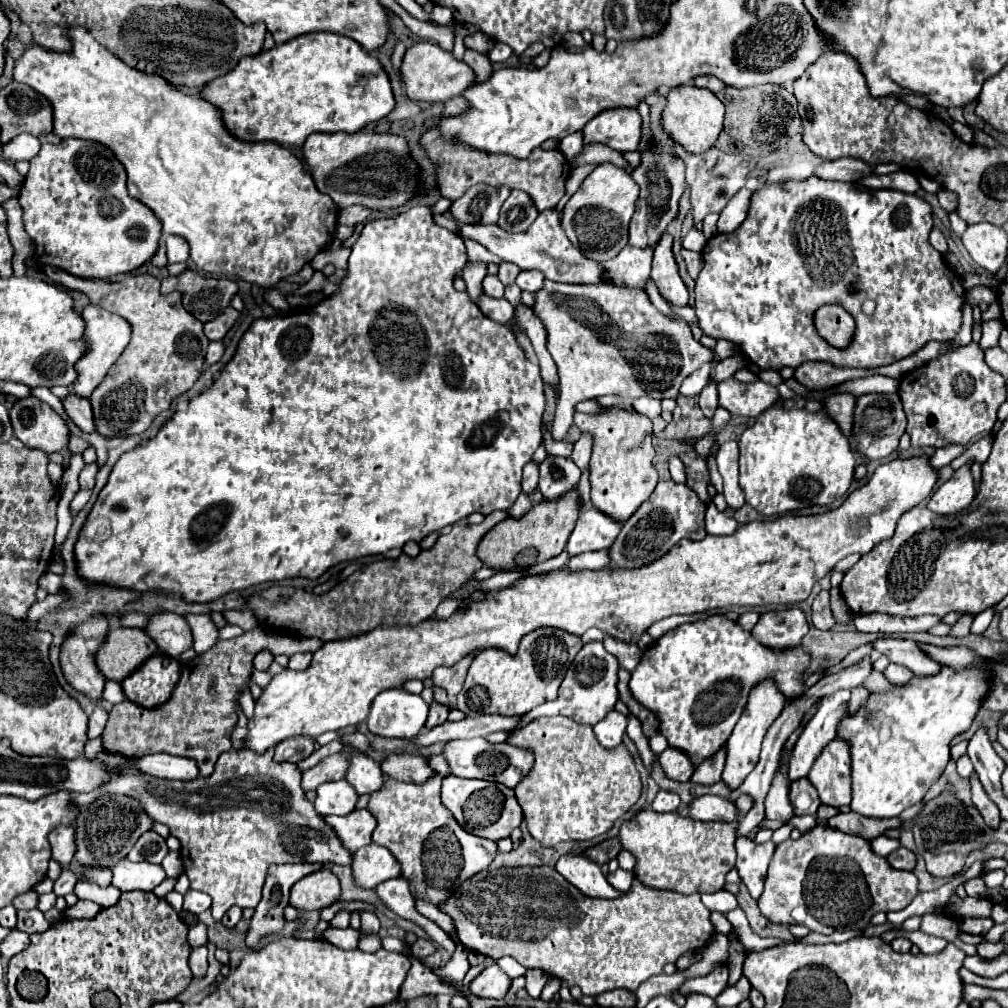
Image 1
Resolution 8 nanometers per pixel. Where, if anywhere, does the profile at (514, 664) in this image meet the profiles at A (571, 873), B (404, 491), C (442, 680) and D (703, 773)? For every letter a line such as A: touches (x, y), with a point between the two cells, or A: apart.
A: apart
B: apart
C: touches (465, 676)
D: apart

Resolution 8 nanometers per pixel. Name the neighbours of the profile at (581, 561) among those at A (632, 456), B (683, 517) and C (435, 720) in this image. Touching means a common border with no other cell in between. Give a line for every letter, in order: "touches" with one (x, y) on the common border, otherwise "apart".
A: apart
B: touches (609, 557)
C: apart

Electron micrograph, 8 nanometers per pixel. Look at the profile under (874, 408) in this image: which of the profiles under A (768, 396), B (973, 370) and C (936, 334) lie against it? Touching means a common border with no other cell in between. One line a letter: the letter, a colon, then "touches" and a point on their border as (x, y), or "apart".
A: apart
B: touches (901, 401)
C: apart

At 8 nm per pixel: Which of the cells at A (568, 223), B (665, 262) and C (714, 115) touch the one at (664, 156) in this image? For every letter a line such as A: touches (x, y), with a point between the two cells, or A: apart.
A: touches (634, 207)
B: touches (659, 238)
C: touches (659, 122)

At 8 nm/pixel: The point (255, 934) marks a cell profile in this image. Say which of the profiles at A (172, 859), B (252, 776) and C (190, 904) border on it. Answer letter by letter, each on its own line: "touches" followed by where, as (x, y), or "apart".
A: apart
B: touches (283, 863)
C: apart

